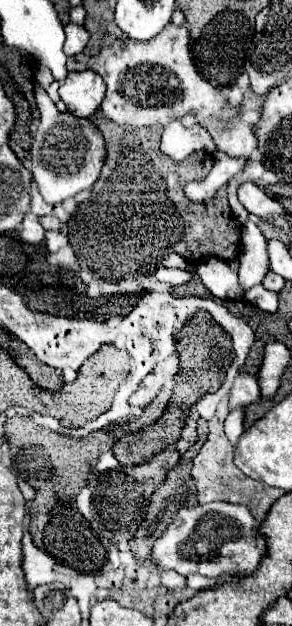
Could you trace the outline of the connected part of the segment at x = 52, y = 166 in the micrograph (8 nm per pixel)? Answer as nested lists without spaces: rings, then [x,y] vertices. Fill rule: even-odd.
[[[38,84],[34,86],[34,94],[40,110],[40,126],[32,142],[32,176],[42,198],[50,204],[56,204],[76,196],[98,180],[100,168],[106,160],[106,146],[102,132],[88,118],[76,118],[70,112],[58,112],[56,104]]]

